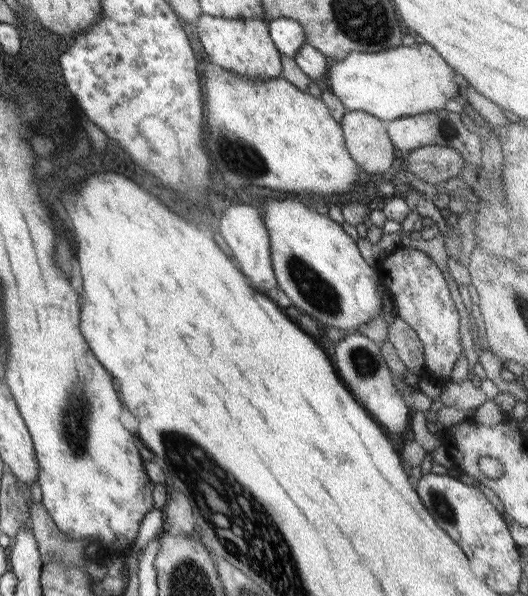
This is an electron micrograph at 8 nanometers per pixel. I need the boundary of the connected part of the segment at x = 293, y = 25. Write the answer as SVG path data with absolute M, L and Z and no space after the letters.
M279 17L267 23L270 37L280 54L287 56L287 58L294 58L299 49L306 43L302 24L293 18L285 17Z

